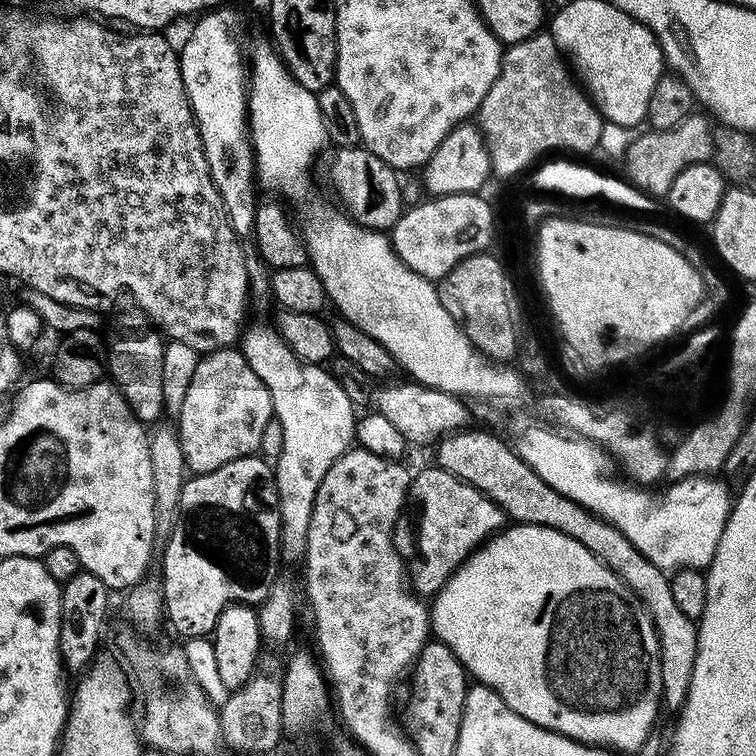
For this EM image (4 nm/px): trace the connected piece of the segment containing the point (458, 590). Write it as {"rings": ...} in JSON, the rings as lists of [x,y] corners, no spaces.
{"rings":[[[513,523],[492,539],[485,540],[440,587],[430,604],[430,632],[454,652],[473,681],[497,692],[514,714],[583,744],[607,748],[613,753],[636,752],[647,742],[660,712],[660,695],[666,692],[660,669],[660,639],[652,616],[640,616],[640,604],[636,599],[637,593],[631,592],[598,557],[590,554],[582,542],[574,542],[574,538],[546,526]]]}

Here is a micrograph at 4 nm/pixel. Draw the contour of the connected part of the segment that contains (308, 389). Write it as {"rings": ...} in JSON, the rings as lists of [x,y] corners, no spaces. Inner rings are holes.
{"rings":[[[249,323],[239,341],[250,370],[262,378],[270,390],[272,415],[282,426],[282,454],[274,461],[278,511],[280,514],[280,554],[285,561],[303,561],[310,534],[314,498],[326,470],[342,458],[356,440],[358,412],[352,409],[348,392],[331,376],[327,367],[311,364],[294,354],[280,337],[279,327]]]}

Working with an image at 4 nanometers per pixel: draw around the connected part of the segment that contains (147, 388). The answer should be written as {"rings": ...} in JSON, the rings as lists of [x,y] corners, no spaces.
{"rings":[[[135,315],[118,317],[112,333],[108,338],[106,336],[106,368],[110,373],[111,383],[119,388],[120,393],[124,395],[124,401],[138,417],[141,425],[152,426],[166,412],[162,392],[163,354],[166,340],[143,315]]]}

